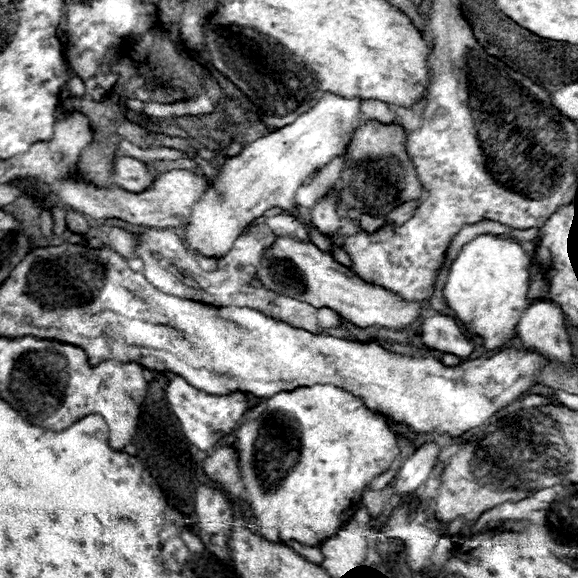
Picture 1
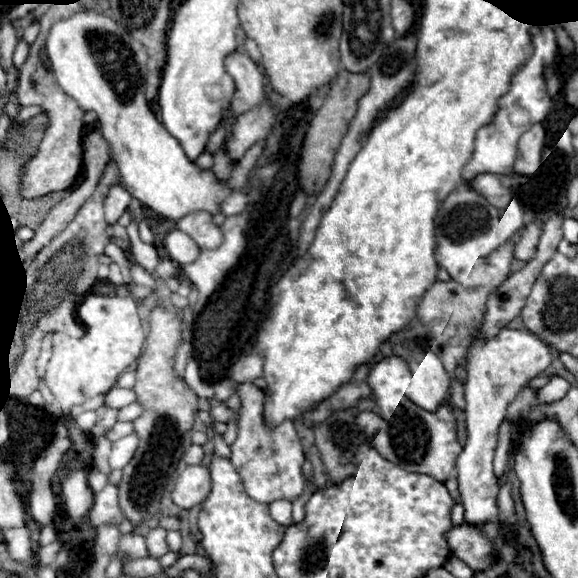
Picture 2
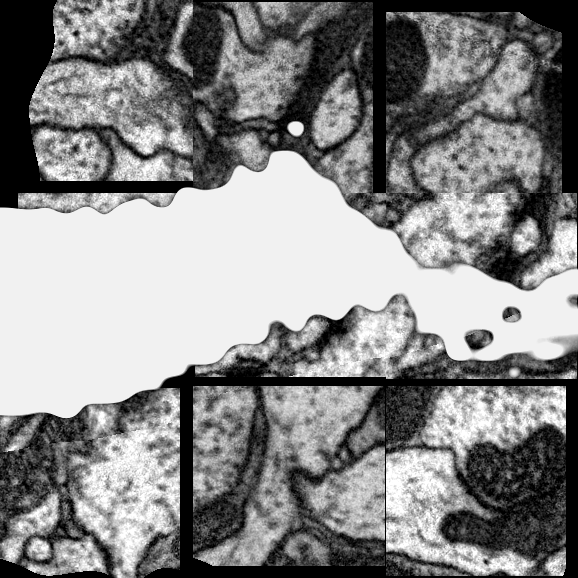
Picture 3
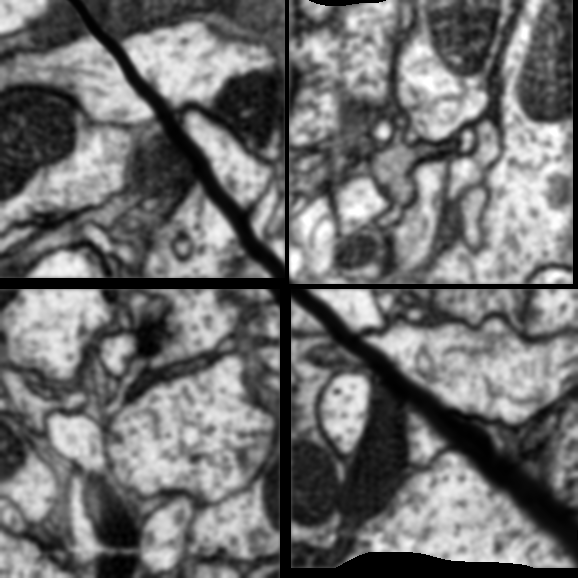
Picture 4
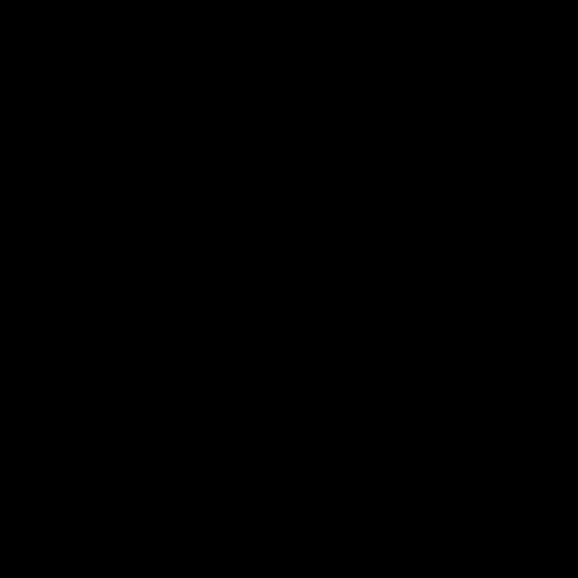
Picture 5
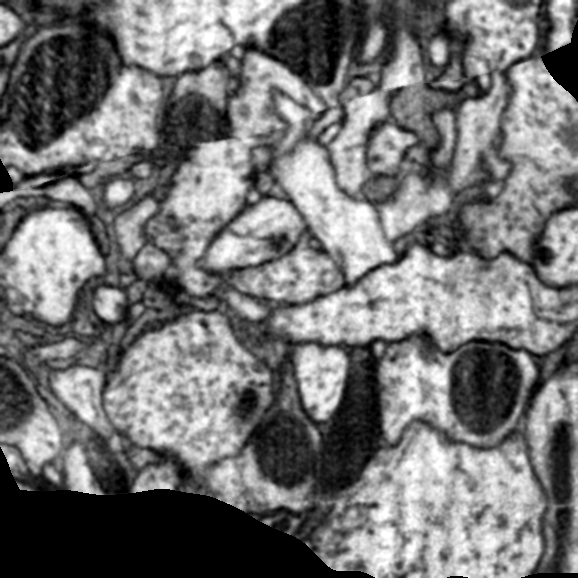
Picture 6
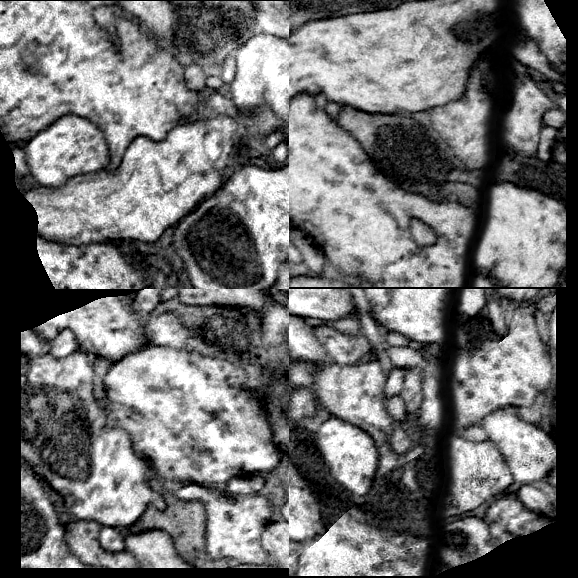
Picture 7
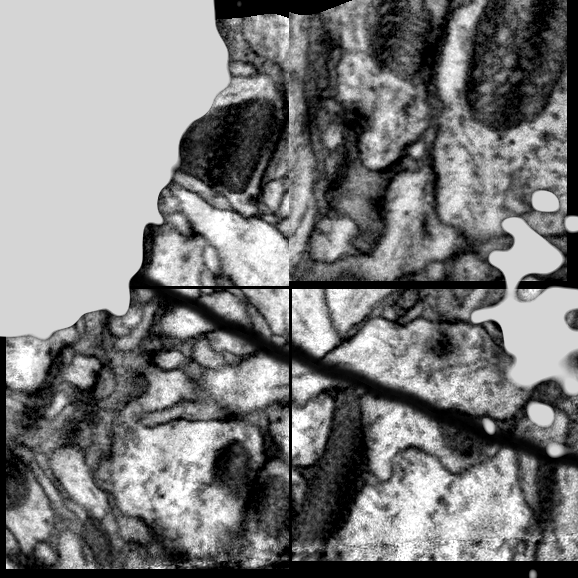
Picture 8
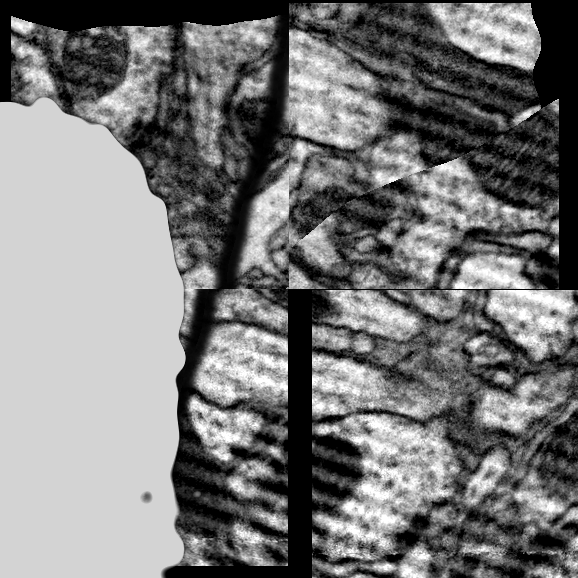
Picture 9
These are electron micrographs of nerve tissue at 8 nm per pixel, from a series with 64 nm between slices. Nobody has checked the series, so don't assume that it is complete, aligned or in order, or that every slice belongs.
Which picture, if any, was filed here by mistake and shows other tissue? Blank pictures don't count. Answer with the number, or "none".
2

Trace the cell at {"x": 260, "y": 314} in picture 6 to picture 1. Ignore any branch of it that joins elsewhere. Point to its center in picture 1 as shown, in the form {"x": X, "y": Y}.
{"x": 328, "y": 318}

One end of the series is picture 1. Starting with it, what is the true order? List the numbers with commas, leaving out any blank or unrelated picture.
1, 9, 8, 6, 4, 7, 3

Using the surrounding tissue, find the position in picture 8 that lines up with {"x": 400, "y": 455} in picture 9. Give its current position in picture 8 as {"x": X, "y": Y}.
{"x": 169, "y": 463}

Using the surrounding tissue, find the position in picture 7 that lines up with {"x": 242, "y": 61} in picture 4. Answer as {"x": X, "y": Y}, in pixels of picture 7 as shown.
{"x": 273, "y": 368}

